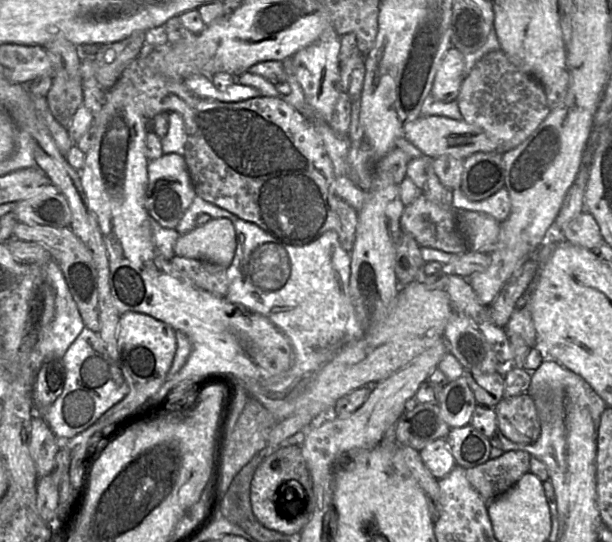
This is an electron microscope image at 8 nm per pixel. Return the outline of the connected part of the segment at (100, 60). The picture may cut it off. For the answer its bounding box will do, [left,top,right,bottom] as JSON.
[81,31,359,253]

